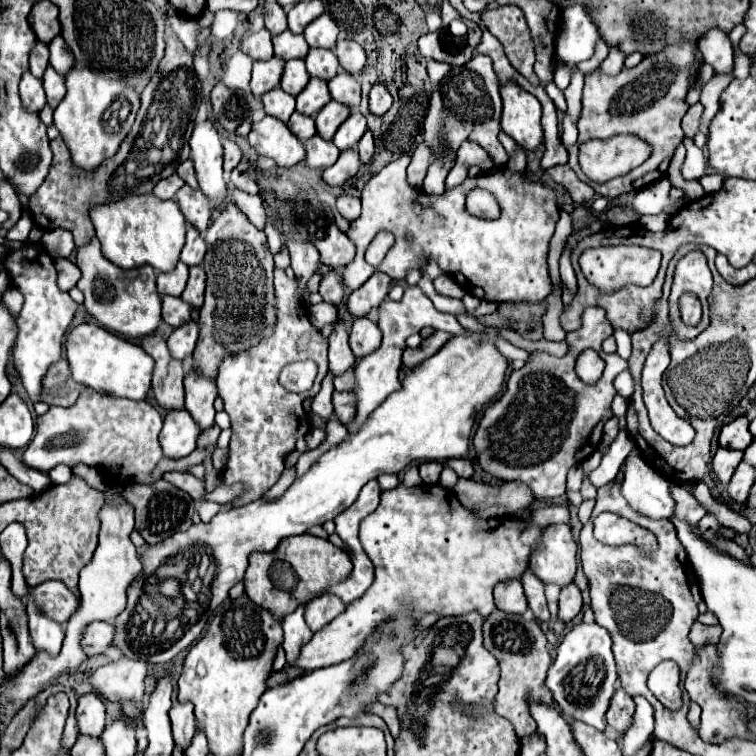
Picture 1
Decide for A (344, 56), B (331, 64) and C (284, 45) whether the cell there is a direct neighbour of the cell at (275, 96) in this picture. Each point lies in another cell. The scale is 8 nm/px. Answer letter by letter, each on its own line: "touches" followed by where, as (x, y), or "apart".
A: apart
B: apart
C: apart

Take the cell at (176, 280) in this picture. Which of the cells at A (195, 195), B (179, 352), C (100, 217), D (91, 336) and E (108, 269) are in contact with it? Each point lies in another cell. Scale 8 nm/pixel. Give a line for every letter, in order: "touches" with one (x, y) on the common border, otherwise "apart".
A: apart
B: apart
C: touches (169, 270)
D: apart
E: touches (156, 286)

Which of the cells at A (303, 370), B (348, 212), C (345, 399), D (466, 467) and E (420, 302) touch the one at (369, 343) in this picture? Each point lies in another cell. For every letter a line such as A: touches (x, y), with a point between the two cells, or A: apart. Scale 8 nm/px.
A: apart
B: apart
C: apart
D: apart
E: touches (380, 340)

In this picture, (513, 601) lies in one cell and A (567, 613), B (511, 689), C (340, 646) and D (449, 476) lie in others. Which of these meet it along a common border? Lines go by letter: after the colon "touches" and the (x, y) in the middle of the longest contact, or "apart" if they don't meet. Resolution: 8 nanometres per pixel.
A: apart
B: touches (509, 612)
C: touches (500, 582)
D: apart

